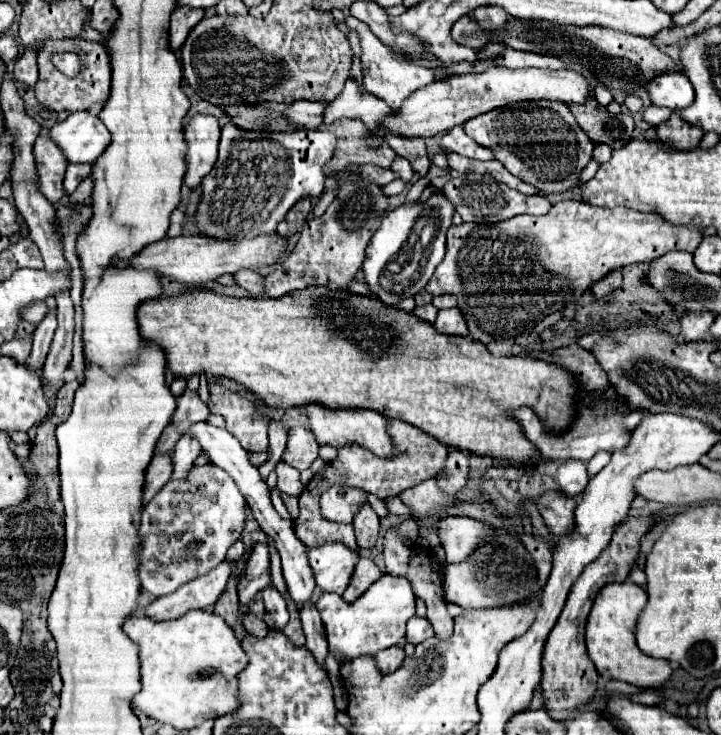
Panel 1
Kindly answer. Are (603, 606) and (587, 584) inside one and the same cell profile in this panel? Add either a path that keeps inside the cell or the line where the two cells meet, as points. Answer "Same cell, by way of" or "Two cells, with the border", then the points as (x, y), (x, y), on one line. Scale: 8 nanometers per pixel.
Two cells, with the border (600, 675), (587, 652), (585, 642), (587, 616), (589, 616), (597, 592), (603, 586), (613, 582), (622, 582), (628, 578)

